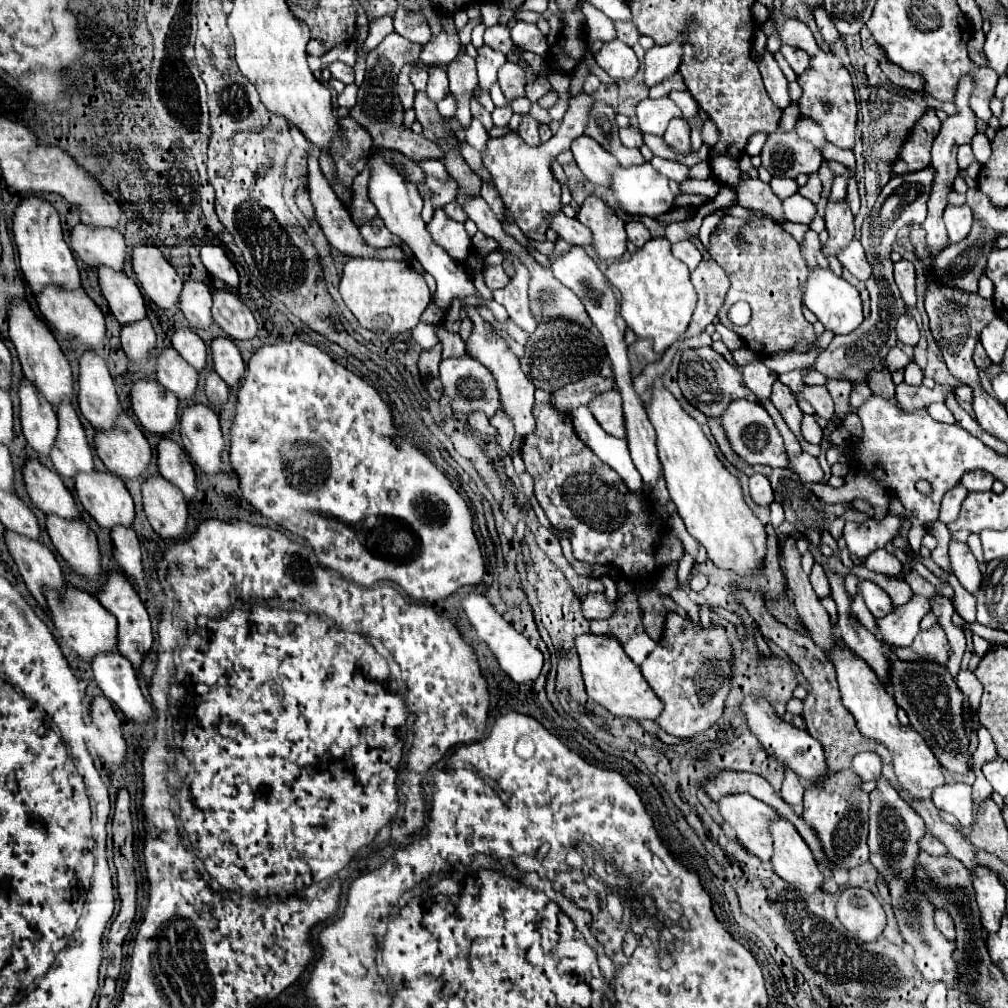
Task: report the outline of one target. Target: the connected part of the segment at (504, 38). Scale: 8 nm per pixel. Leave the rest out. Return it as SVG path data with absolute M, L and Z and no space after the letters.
M493 25L485 29L485 43L501 53L509 53L515 47L511 41L511 29L507 25Z

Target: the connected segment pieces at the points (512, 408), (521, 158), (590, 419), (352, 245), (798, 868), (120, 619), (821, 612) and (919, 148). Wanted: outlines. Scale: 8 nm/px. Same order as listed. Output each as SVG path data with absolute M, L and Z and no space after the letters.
M463 305L467 317L473 321L473 333L467 341L467 353L475 359L479 359L495 377L497 381L497 389L501 393L501 407L511 415L513 425L515 425L515 433L519 435L527 435L535 429L535 419L533 419L533 393L535 393L535 385L527 379L527 375L521 371L521 363L517 359L517 355L509 349L507 341L495 333L493 325L489 325L477 311L477 307L473 305Z
M587 93L571 97L569 111L559 127L559 131L541 147L529 147L517 133L507 133L503 137L489 137L487 149L481 153L483 167L489 171L499 197L503 199L505 207L511 211L515 223L525 233L525 237L533 241L545 241L545 231L551 225L551 217L561 211L561 185L553 179L551 161L565 149L569 149L571 141L583 135L587 127L589 111L593 109L595 99Z
M579 407L573 411L573 425L575 425L575 433L579 435L579 439L589 449L593 449L593 453L603 463L613 467L633 493L643 493L643 481L631 461L625 439L607 435L601 429L601 425L595 421L595 417L589 413L587 407Z
M313 153L309 155L309 197L311 197L311 203L313 203L313 209L315 209L315 217L327 237L327 241L331 243L331 247L339 249L343 255L349 255L349 257L379 257L379 259L394 259L398 261L405 261L407 255L403 253L403 249L399 247L385 247L385 249L373 249L369 247L363 239L361 239L361 233L359 233L359 227L351 221L351 215L349 211L345 209L345 205L337 199L337 195L333 193L333 189L329 187L327 179L323 177L321 169L319 169L319 163L317 159L313 157Z
M779 819L771 827L771 835L773 835L773 841L775 841L775 853L771 857L771 863L773 863L775 873L781 879L785 879L787 883L791 883L795 889L803 891L803 893L809 893L809 895L817 893L823 887L823 873L819 871L817 861L813 859L811 849L801 839L801 835L797 833L797 829L787 819Z
M107 571L107 573L105 573L105 581L103 581L103 585L99 587L99 591L97 591L97 599L99 599L99 603L101 603L107 611L111 611L111 613L117 617L117 623L119 623L117 649L119 649L119 653L125 655L125 657L133 663L135 669L139 669L143 657L147 655L147 651L149 651L151 645L153 645L153 633L151 633L149 615L147 615L147 611L145 611L143 601L141 601L139 595L137 595L137 591L133 589L131 581L129 581L123 573L119 573L119 571Z
M787 537L781 545L781 565L787 575L787 585L791 591L791 599L807 627L809 637L821 647L821 649L831 649L835 645L835 635L831 631L829 615L819 603L819 597L815 595L807 573L801 569L801 555L795 547L797 539Z
M929 109L911 129L905 137L897 163L893 163L891 171L901 173L913 173L929 167L931 163L931 143L937 137L937 131L941 131L941 121L937 119L935 111Z

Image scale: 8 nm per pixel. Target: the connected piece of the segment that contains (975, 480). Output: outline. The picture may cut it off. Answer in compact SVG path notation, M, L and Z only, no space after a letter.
M969 471L963 475L961 483L969 489L969 491L989 491L993 485L993 475L989 475L987 471Z

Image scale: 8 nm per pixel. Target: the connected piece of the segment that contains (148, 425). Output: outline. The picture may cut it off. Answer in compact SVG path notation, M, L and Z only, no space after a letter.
M139 379L131 387L131 407L145 431L157 435L169 435L175 429L179 417L179 401L171 391L165 391L155 379Z

